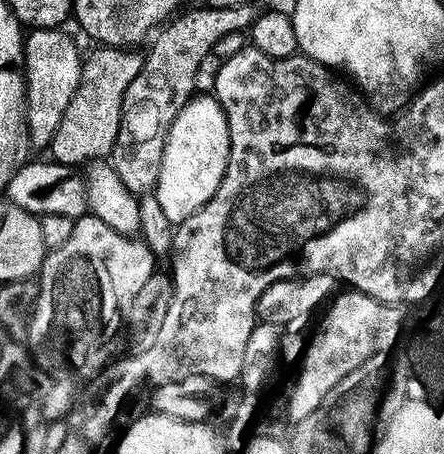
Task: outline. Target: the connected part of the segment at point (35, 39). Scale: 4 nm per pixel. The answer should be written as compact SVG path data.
M40 27L31 30L25 36L22 45L24 56L24 74L26 77L26 132L30 135L31 148L49 148L56 129L60 129L60 121L64 117L64 109L72 105L72 97L76 97L76 89L82 76L83 52L78 52L74 39L65 35L65 30L56 27Z

